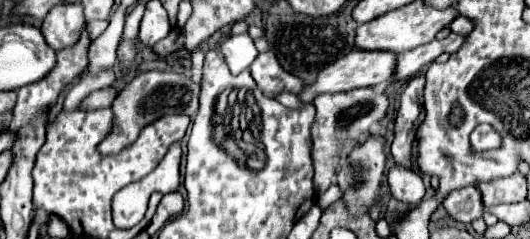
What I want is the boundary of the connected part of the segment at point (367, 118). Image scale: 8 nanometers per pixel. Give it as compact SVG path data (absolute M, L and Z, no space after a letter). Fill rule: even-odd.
M360 87L344 93L324 93L314 99L316 101L316 119L312 125L312 159L314 159L314 187L316 193L322 195L330 185L332 177L336 175L340 157L338 157L338 145L350 145L358 133L364 133L370 129L370 125L382 121L388 111L388 97L386 93L378 93L372 87Z

